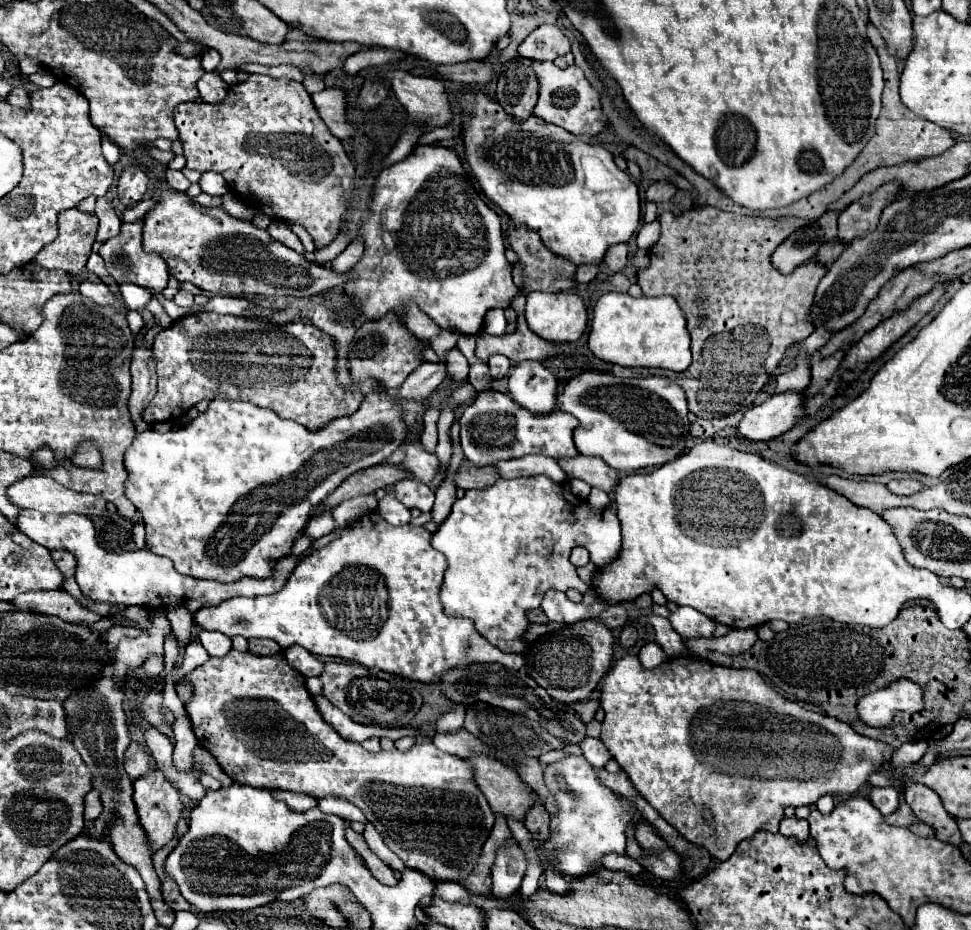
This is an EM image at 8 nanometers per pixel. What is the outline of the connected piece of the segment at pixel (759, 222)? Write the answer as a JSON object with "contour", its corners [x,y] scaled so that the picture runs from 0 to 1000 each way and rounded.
{"contour":[[[733,222],[713,224],[700,232],[694,232],[692,228],[684,228],[680,232],[682,252],[667,271],[669,284],[657,292],[657,305],[663,318],[688,316],[696,320],[706,340],[706,351],[713,363],[713,391],[700,400],[700,404],[694,402],[694,409],[704,417],[709,441],[717,447],[746,449],[766,437],[772,437],[805,387],[809,374],[836,359],[838,353],[832,346],[832,335],[840,308],[851,295],[851,288],[840,284],[838,277],[828,282],[812,297],[805,297],[793,286],[793,273],[797,267],[820,245],[830,241],[834,239],[824,234],[793,237],[758,232]]]}

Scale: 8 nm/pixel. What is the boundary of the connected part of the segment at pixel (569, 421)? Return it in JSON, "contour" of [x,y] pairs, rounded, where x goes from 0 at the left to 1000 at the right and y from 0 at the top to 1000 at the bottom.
{"contour":[[[492,424],[474,449],[474,477],[478,490],[488,501],[511,501],[515,495],[527,495],[542,488],[560,488],[566,492],[589,492],[595,488],[589,475],[589,462],[595,452],[589,445],[568,443],[562,447],[546,445],[527,432],[521,424]]]}

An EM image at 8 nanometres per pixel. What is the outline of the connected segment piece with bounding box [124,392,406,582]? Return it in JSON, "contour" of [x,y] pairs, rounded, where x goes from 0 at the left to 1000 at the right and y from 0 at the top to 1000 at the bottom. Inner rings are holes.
{"contour":[[[398,422],[379,424],[365,445],[354,447],[354,449],[346,449],[346,452],[338,454],[327,465],[319,465],[319,462],[315,462],[313,458],[309,458],[303,452],[290,452],[276,439],[266,439],[262,434],[255,434],[255,432],[218,430],[212,443],[204,445],[204,449],[200,449],[196,456],[192,456],[192,458],[183,460],[183,462],[175,462],[171,467],[161,467],[159,462],[152,462],[152,465],[146,465],[146,467],[142,467],[138,471],[136,480],[128,488],[128,501],[132,505],[130,531],[136,538],[136,542],[144,548],[146,557],[148,557],[152,591],[163,596],[163,598],[169,598],[169,600],[177,602],[179,611],[185,617],[192,617],[192,619],[198,619],[198,622],[216,622],[216,624],[227,624],[227,626],[243,626],[249,619],[276,622],[278,615],[280,615],[282,604],[299,594],[301,583],[315,568],[315,563],[317,563],[317,559],[321,555],[321,546],[327,544],[342,527],[346,527],[352,520],[352,516],[356,516],[365,508],[381,503],[381,501],[387,501],[387,499],[393,499],[395,492],[402,490],[416,471],[418,471],[418,458],[414,454],[412,439],[402,430],[402,426]]]}

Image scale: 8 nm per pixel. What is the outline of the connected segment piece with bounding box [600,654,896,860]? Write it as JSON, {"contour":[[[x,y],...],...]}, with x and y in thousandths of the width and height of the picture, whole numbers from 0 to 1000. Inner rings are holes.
{"contour":[[[643,703],[639,710],[632,712],[630,720],[620,729],[620,740],[618,740],[618,757],[624,766],[624,772],[620,776],[620,791],[618,796],[622,798],[622,802],[626,804],[626,809],[630,811],[630,815],[641,824],[641,828],[647,832],[647,837],[651,839],[651,843],[655,845],[655,849],[659,852],[659,856],[674,869],[678,871],[678,875],[692,886],[704,901],[709,901],[715,908],[725,910],[733,920],[737,920],[739,925],[750,925],[754,920],[754,916],[758,914],[758,910],[768,903],[774,901],[774,897],[779,897],[781,892],[793,892],[793,895],[801,895],[801,886],[807,880],[807,869],[809,867],[830,867],[830,865],[840,865],[842,858],[851,856],[851,854],[882,854],[884,847],[888,843],[894,841],[896,832],[904,830],[910,822],[915,822],[919,817],[919,811],[923,809],[919,802],[906,798],[906,796],[898,796],[898,794],[890,794],[886,789],[882,789],[871,776],[865,776],[857,770],[851,768],[842,768],[842,766],[834,766],[830,761],[826,761],[820,755],[807,753],[801,744],[797,744],[779,720],[762,720],[762,718],[748,718],[748,716],[739,716],[733,714],[725,708],[719,705],[696,705],[689,708],[686,712],[682,712],[680,716],[667,720],[659,714],[657,703]],[[721,867],[729,867],[735,875],[735,890],[727,888],[725,880],[723,880],[723,869]]]}

